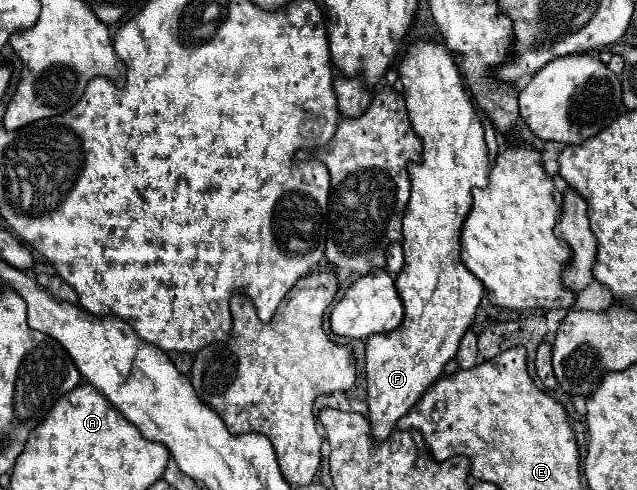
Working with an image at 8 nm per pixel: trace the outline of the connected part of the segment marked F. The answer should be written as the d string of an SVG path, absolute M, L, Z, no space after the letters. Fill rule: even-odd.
M417 42L409 48L407 56L403 58L401 66L399 66L399 78L405 86L405 102L407 102L407 112L409 112L409 120L411 120L411 126L413 126L413 132L419 134L419 138L423 140L423 162L421 164L411 164L407 166L409 170L409 178L411 178L411 198L409 198L409 204L405 208L405 216L403 216L403 252L405 252L405 266L403 270L399 272L397 280L395 280L395 288L397 288L397 294L403 302L403 310L405 310L405 318L401 322L401 326L397 330L393 330L391 334L373 334L365 340L365 370L367 370L367 406L369 406L369 424L371 424L371 434L373 434L373 440L379 444L379 442L385 442L395 426L395 422L405 416L411 406L423 396L423 392L441 376L445 364L457 354L457 348L459 348L459 342L465 334L465 330L473 324L473 318L475 318L475 310L483 298L483 284L477 276L473 276L461 262L459 258L459 248L461 248L461 228L463 228L463 222L473 206L473 198L471 198L471 188L485 188L487 182L489 182L489 170L491 170L491 162L487 158L487 146L485 146L485 138L483 138L483 126L479 122L479 116L471 104L471 96L469 92L465 92L461 80L463 80L463 74L459 72L459 68L455 66L455 62L451 62L451 52L445 48L445 46L439 46L439 44L433 44L433 42Z

